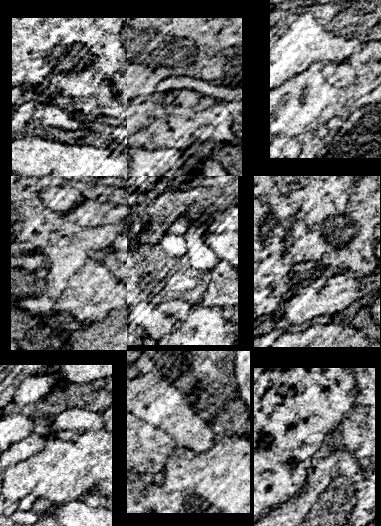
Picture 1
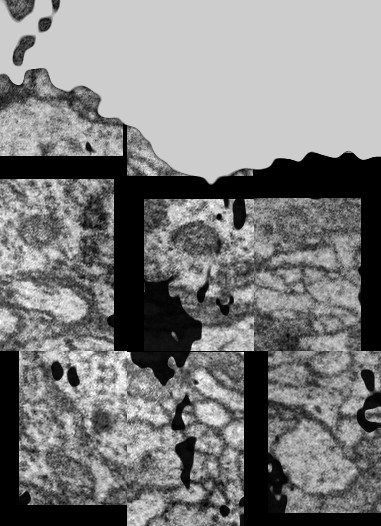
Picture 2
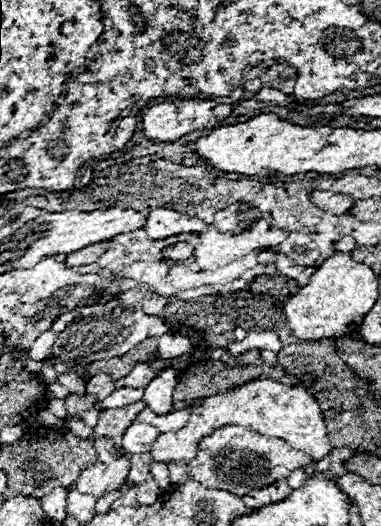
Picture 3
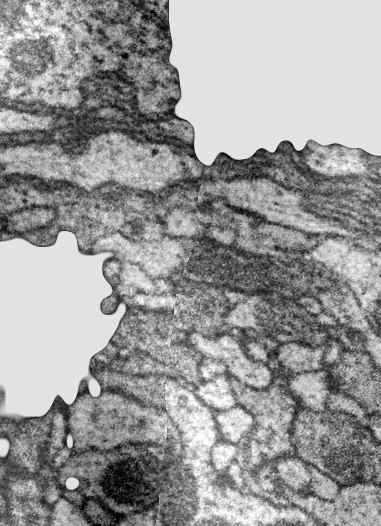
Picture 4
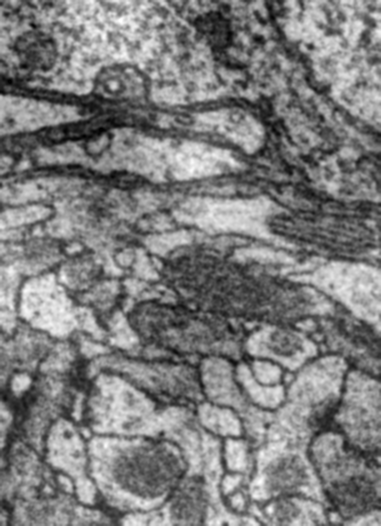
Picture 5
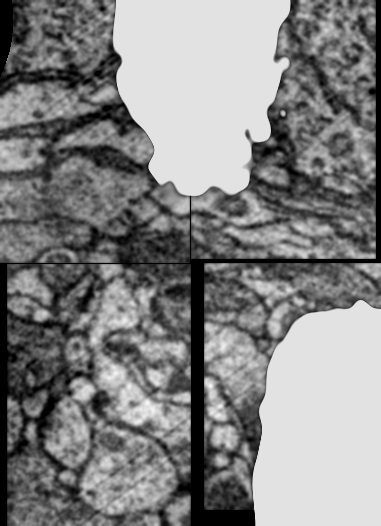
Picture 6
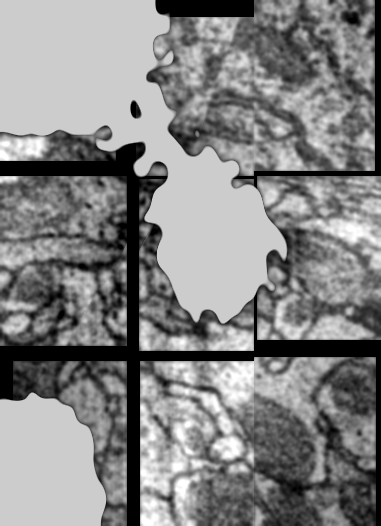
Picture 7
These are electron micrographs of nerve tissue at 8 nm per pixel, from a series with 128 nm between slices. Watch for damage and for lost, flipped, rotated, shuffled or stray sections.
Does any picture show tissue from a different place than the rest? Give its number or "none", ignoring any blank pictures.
none

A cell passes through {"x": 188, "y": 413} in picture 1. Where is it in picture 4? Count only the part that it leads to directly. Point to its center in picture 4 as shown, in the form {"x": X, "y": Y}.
{"x": 193, "y": 512}

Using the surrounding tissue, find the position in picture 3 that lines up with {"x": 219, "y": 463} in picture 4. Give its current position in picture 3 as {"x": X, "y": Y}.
{"x": 164, "y": 479}

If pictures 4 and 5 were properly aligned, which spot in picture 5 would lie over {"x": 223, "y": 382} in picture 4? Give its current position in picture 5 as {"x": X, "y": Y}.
{"x": 230, "y": 408}

